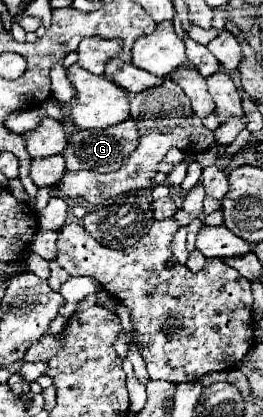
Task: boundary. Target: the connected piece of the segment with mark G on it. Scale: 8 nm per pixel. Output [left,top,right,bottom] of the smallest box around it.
[62,121,138,171]

